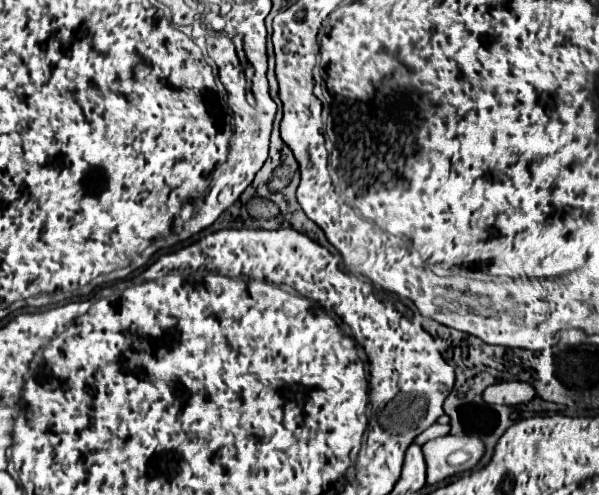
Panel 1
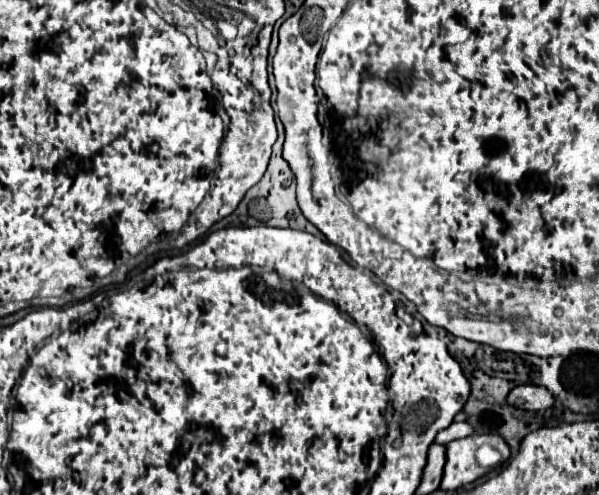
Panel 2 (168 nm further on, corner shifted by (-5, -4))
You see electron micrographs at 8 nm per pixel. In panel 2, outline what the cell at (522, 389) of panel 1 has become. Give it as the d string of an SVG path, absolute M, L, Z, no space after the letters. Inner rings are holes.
M523 384L523 386L517 386L511 390L507 402L513 404L515 408L523 408L523 410L547 410L555 404L555 398L543 386Z

